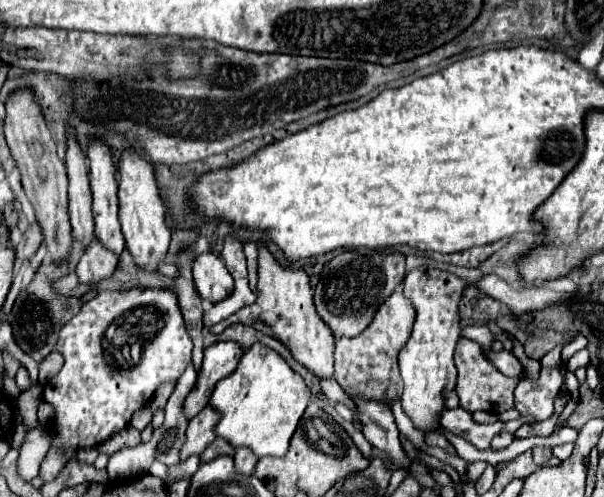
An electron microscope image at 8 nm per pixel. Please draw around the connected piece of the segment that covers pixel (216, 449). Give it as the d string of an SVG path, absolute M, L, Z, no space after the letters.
M215 439L201 455L199 455L199 459L201 459L201 463L209 463L211 459L217 459L217 457L221 457L221 455L233 455L235 453L235 449L233 447L227 447L227 443L223 443L223 439Z

